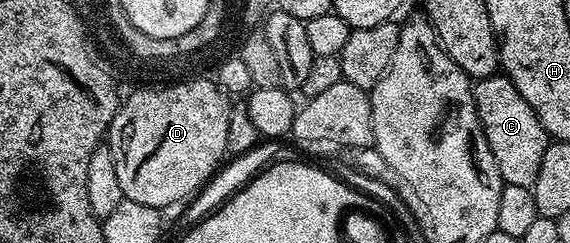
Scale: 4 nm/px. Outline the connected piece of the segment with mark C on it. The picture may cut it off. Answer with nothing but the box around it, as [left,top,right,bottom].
[472,72,550,187]

